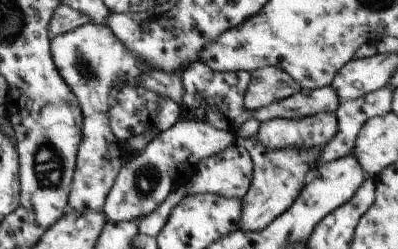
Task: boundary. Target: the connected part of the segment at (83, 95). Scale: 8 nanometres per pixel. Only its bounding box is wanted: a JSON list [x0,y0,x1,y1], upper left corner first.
[50,23,155,212]

